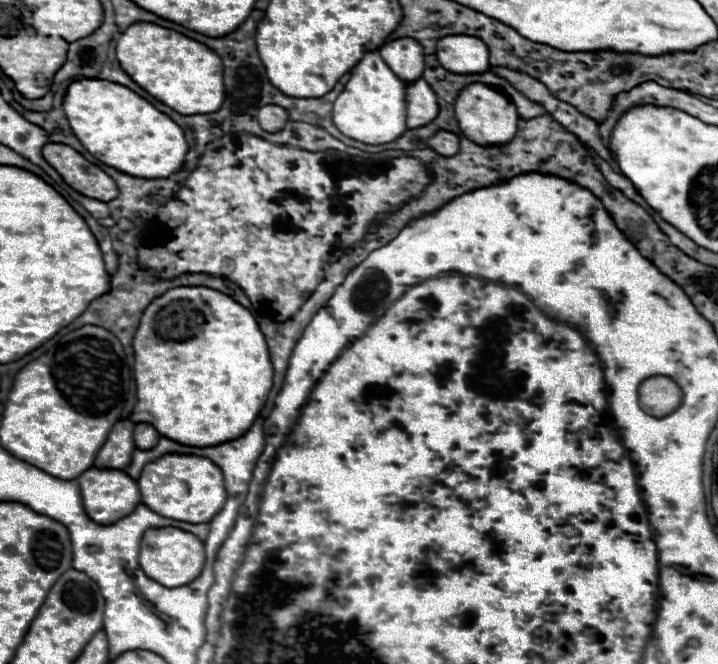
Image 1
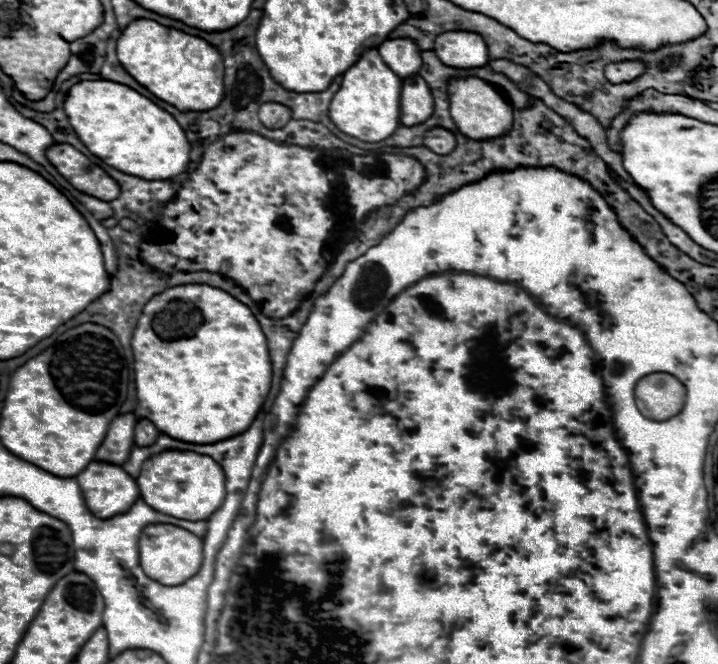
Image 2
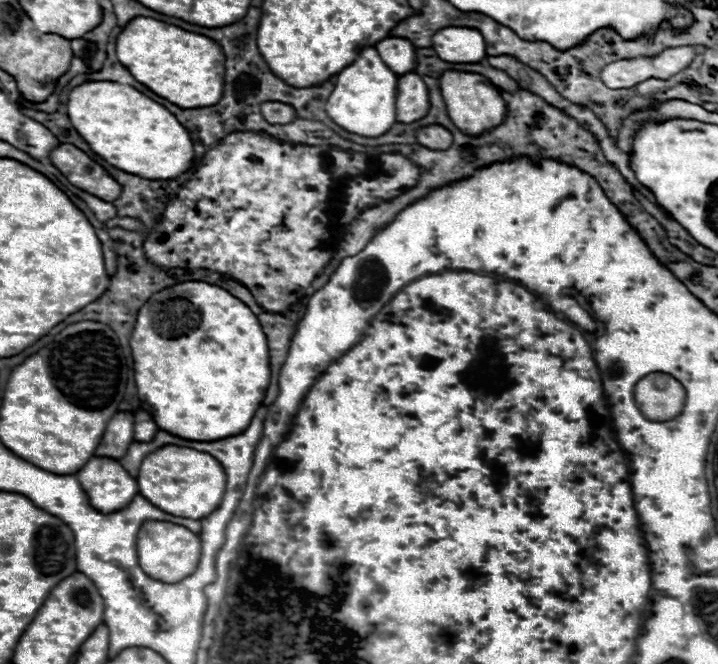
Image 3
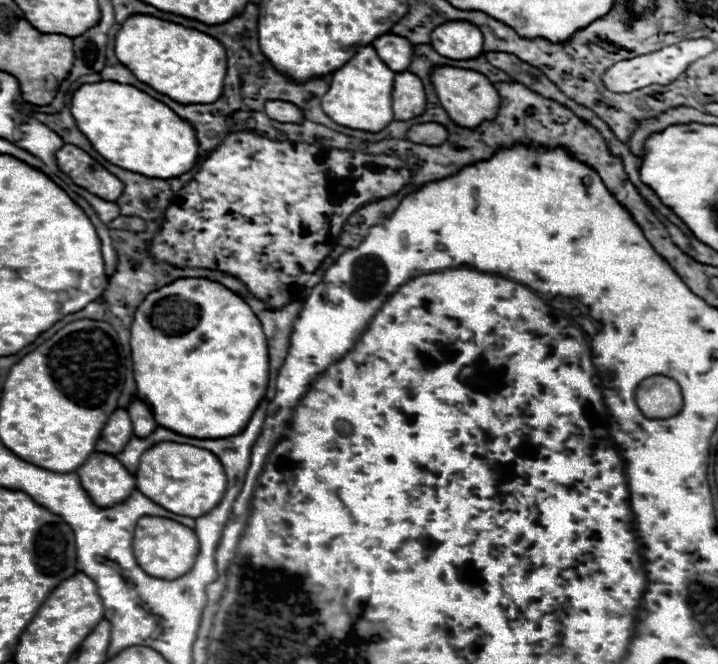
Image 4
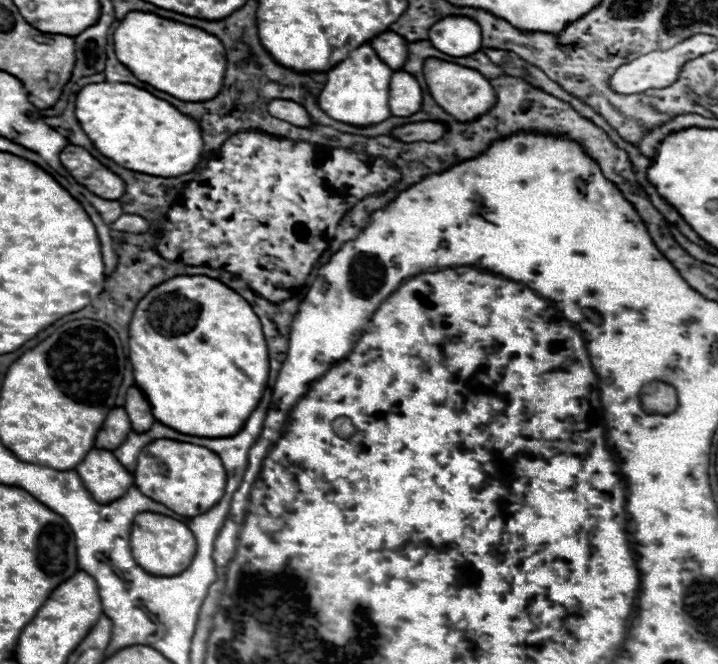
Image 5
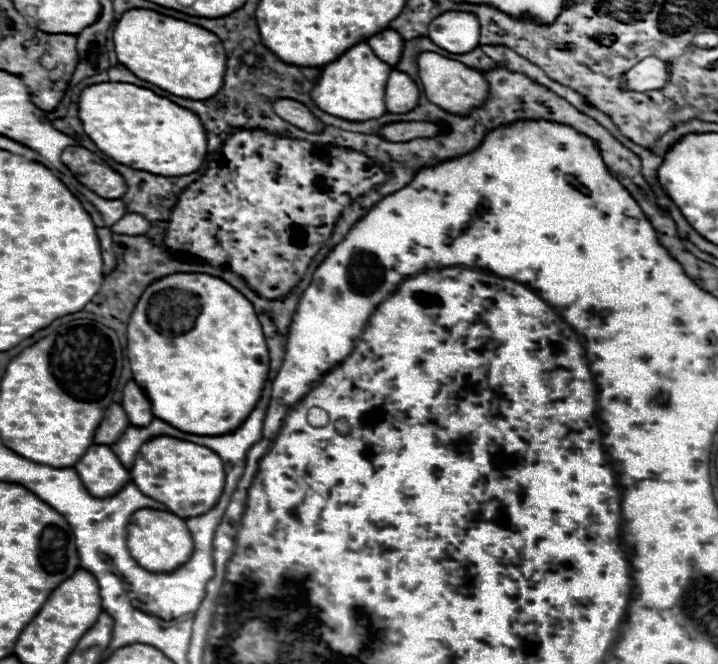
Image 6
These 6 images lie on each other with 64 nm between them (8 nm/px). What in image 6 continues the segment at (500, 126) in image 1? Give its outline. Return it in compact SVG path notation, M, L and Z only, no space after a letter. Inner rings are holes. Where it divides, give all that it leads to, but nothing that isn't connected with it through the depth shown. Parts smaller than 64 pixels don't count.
M422 52L416 58L416 64L418 64L418 76L422 82L424 94L442 110L448 110L452 114L468 114L472 106L484 104L484 98L488 96L488 82L484 82L484 76L478 70L468 68L458 60L440 56L436 52Z

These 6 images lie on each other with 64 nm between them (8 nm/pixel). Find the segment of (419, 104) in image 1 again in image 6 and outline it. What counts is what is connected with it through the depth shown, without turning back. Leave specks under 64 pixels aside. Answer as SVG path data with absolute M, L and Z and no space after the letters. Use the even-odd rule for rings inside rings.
M392 70L386 84L386 94L384 94L386 110L392 114L404 114L412 110L412 106L416 106L418 98L420 98L420 92L416 82L408 74Z

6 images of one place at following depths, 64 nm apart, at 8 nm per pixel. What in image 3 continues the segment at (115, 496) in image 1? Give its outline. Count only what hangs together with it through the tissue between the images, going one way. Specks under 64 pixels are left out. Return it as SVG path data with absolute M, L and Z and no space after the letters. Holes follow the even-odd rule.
M92 456L92 462L78 470L76 478L90 504L104 514L128 506L138 494L136 480L114 458Z

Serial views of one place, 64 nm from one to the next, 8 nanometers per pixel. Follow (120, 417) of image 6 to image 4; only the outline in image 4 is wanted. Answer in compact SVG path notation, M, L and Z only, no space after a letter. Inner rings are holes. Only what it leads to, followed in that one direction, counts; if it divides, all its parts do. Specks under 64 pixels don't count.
M118 408L110 414L98 442L96 442L96 452L106 452L116 456L130 440L132 436L132 422L130 416L124 408Z

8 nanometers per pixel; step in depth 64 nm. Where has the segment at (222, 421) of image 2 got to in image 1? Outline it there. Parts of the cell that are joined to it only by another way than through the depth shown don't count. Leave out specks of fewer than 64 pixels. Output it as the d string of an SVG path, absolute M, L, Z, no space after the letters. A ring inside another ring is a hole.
M180 286L154 298L140 318L132 348L136 360L134 378L138 398L132 420L150 422L160 430L160 436L172 438L174 442L216 446L220 442L240 438L258 418L272 388L274 370L266 338L260 332L256 318L240 302L234 302L228 294L214 288Z

